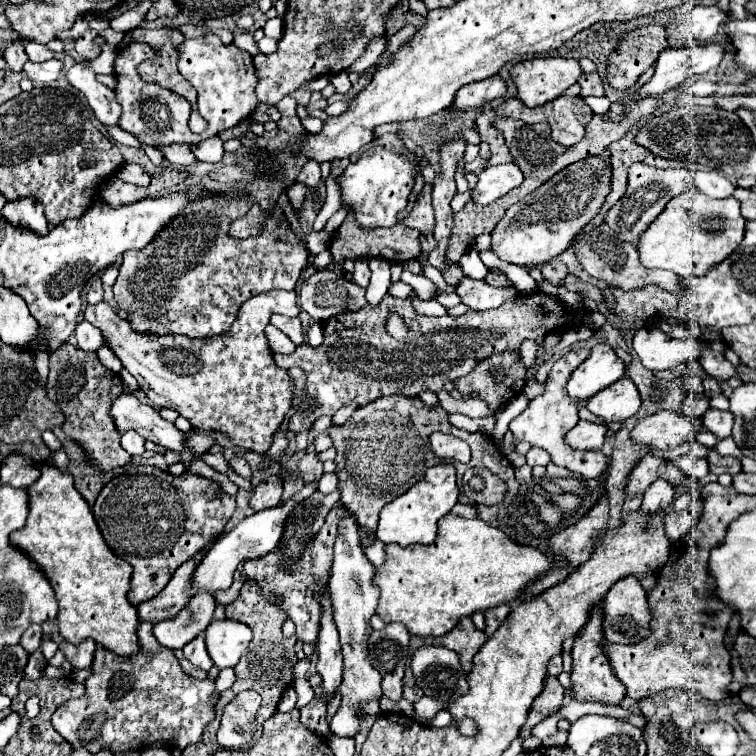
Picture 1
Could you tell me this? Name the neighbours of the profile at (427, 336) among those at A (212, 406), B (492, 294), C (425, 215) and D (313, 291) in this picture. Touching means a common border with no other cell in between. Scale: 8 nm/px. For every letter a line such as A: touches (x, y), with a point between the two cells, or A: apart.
A: touches (277, 364)
B: touches (496, 307)
C: apart
D: touches (344, 311)

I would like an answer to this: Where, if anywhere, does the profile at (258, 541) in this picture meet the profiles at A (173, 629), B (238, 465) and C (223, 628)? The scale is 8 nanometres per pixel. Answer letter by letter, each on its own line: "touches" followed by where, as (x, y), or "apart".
A: touches (203, 590)
B: apart
C: apart

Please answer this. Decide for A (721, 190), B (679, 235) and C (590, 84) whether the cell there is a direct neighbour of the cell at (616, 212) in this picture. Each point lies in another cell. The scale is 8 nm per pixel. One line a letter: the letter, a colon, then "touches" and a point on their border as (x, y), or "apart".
A: touches (694, 178)
B: touches (657, 216)
C: apart

